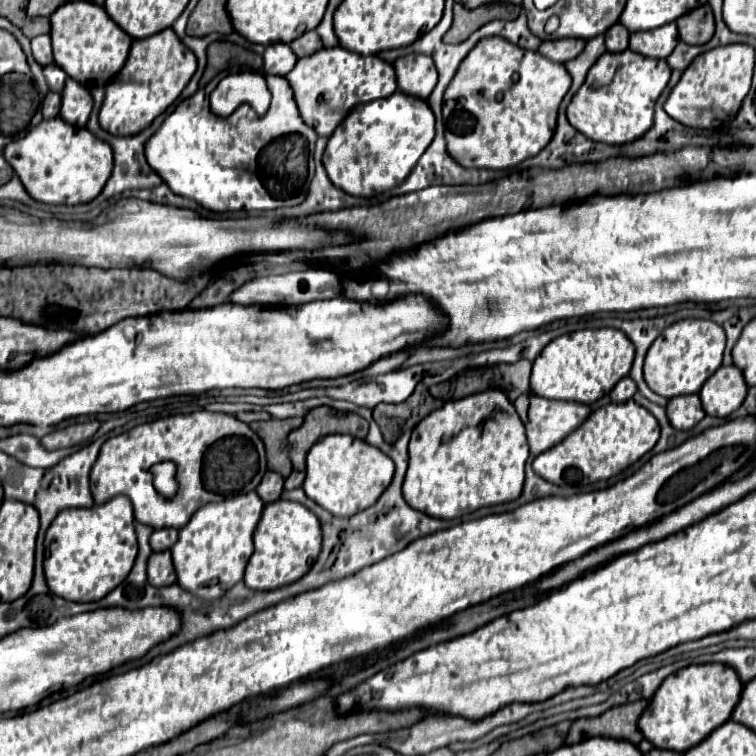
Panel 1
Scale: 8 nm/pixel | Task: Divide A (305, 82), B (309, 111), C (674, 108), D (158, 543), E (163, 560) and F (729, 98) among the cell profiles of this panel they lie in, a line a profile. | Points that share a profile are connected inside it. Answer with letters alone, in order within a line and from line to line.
A B
C F
D
E

